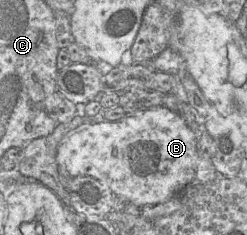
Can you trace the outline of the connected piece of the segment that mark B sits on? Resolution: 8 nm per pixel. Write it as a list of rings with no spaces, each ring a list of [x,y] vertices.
[[[165,106],[144,109],[119,121],[86,122],[69,133],[57,148],[57,163],[70,176],[89,176],[107,186],[114,195],[126,198],[139,207],[163,203],[195,182],[198,163],[198,135],[179,113]]]

